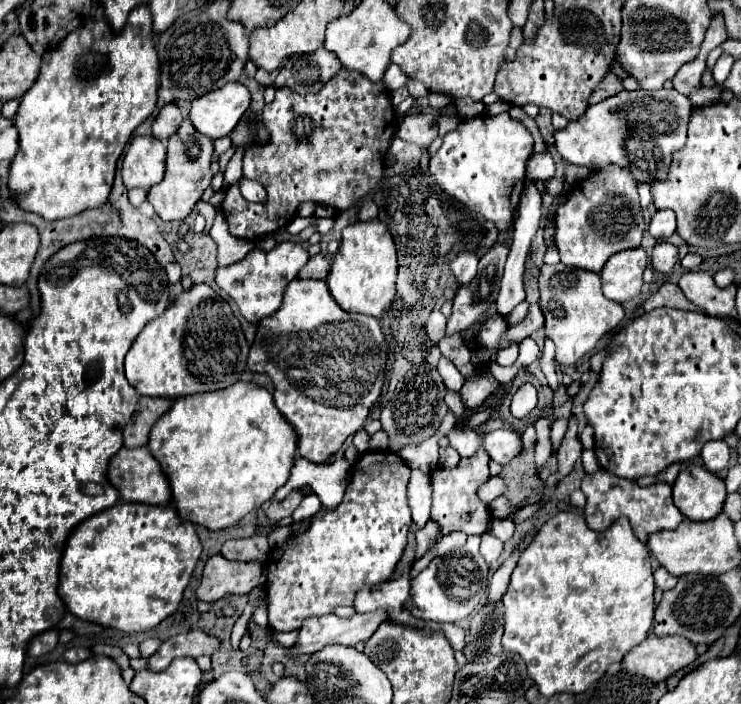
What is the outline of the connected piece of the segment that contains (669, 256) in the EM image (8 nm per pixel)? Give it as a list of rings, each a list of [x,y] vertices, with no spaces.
[[[659,242],[651,254],[653,268],[659,272],[671,272],[679,260],[679,250],[669,242]]]

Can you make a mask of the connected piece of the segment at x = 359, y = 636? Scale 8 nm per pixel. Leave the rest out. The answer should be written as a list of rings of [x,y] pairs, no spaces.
[[[377,610],[373,614],[355,614],[349,620],[337,618],[335,614],[307,618],[301,626],[297,644],[289,650],[289,656],[313,654],[327,644],[355,646],[359,640],[369,640],[381,622],[385,622],[383,610]]]

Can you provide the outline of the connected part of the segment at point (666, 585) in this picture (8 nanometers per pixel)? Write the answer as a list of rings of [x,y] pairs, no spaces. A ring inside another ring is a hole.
[[[657,568],[655,572],[653,572],[653,576],[655,576],[655,586],[659,588],[659,590],[671,590],[675,584],[677,584],[677,578],[675,576],[671,576],[669,572],[665,572],[663,568]]]

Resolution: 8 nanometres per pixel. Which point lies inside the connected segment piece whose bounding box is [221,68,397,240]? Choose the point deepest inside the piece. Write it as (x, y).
(328, 148)

